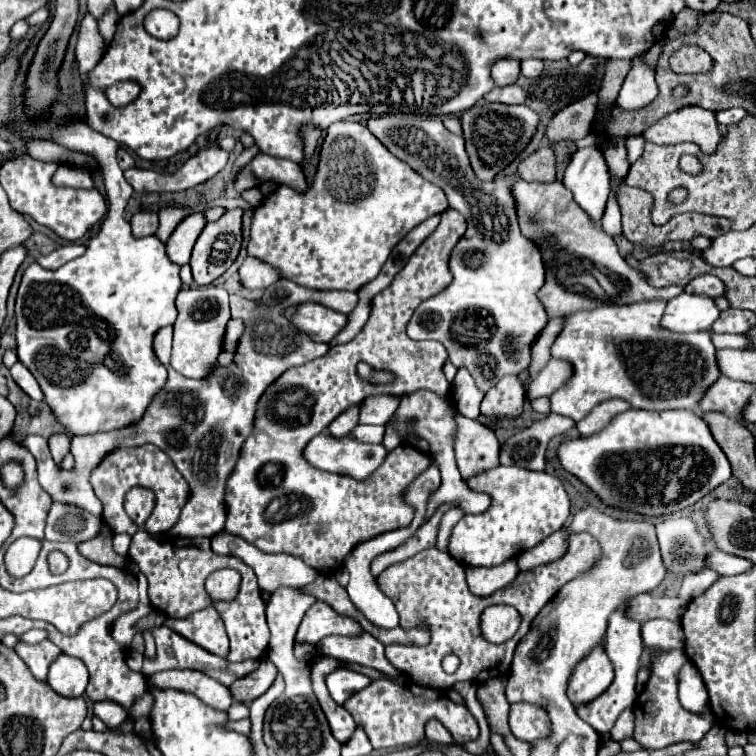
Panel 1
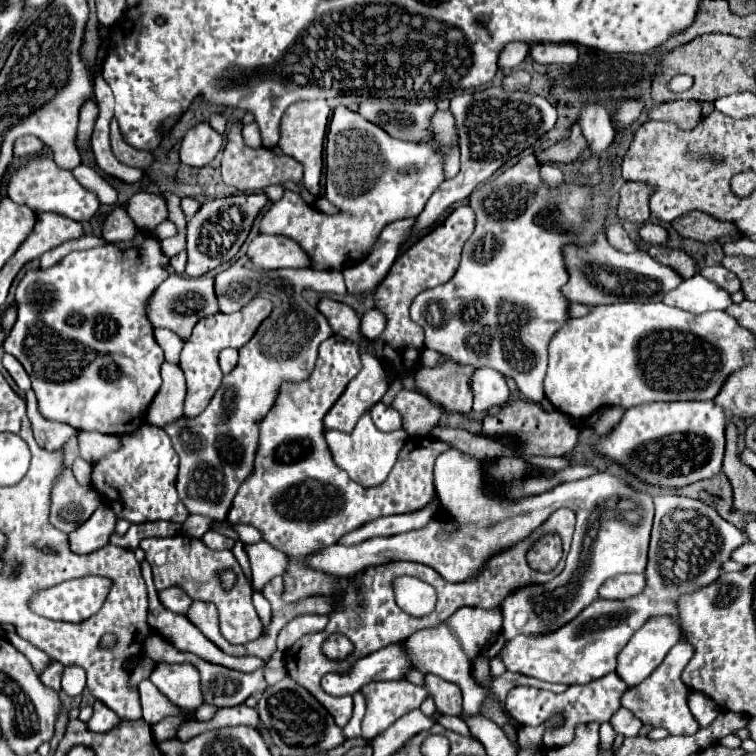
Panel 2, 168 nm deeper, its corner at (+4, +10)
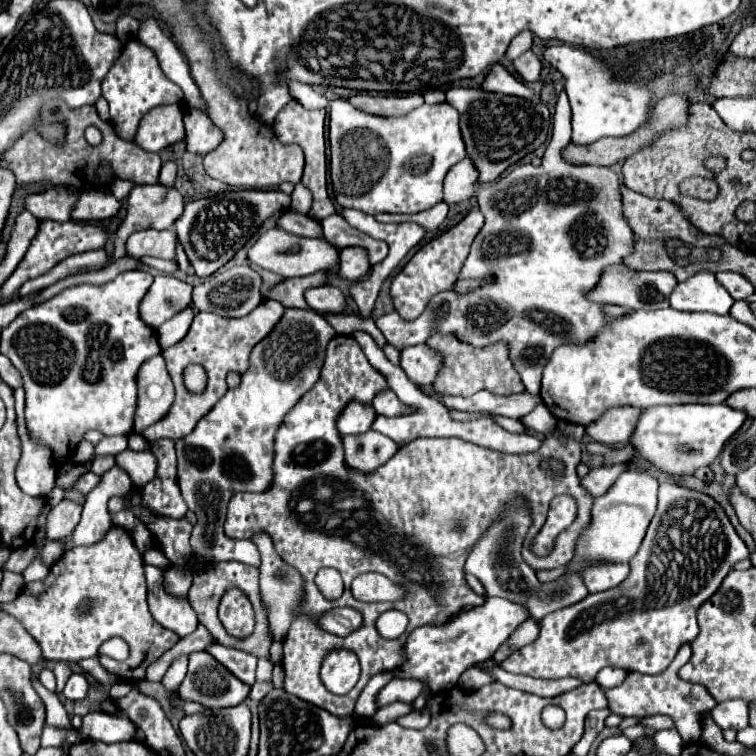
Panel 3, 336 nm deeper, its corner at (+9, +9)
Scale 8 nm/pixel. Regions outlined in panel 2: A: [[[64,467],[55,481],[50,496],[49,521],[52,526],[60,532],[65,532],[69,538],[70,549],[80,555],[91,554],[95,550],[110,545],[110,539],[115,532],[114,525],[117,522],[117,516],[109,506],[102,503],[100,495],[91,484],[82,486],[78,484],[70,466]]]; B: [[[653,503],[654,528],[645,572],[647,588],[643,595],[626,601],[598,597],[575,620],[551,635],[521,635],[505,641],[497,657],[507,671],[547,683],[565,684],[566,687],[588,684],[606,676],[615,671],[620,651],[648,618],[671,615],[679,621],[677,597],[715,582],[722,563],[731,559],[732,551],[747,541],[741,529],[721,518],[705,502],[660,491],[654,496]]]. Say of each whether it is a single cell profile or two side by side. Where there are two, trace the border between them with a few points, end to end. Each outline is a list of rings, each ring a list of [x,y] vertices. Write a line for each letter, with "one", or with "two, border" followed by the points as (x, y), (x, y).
A: two, border (101, 502), (91, 516), (67, 534)
B: one

